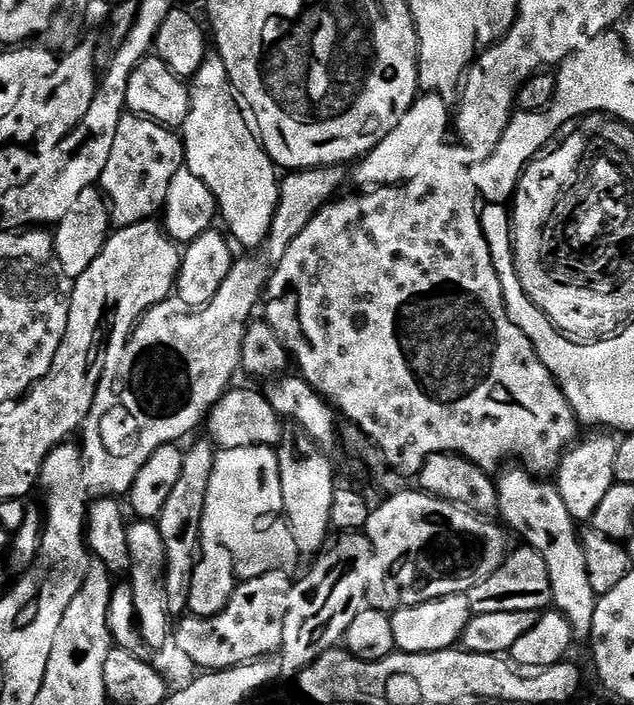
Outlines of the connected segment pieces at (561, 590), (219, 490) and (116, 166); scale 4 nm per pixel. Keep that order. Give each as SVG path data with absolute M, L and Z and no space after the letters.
M523 466L505 467L495 477L495 482L496 506L498 516L501 516L499 519L509 529L512 527L524 539L521 541L534 549L542 558L542 562L546 562L555 611L560 612L570 622L572 635L577 641L587 641L592 634L598 597L588 573L584 545L578 532L576 536L577 521L573 520L570 510L566 510L562 494L555 483L533 476Z
M243 448L242 450L219 449L210 470L210 482L206 494L206 510L201 533L211 543L222 549L236 565L236 575L240 578L260 576L263 572L287 569L298 559L294 538L283 517L282 478L278 478L278 458L275 448Z
M126 114L118 122L118 134L114 134L110 159L98 181L111 223L116 228L125 228L153 219L163 209L174 174L184 167L184 141L173 129L165 128L155 120L147 120L144 116Z

